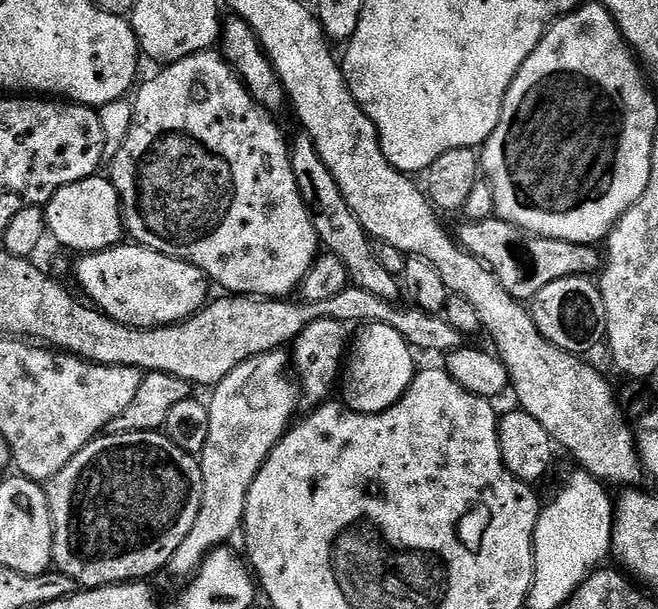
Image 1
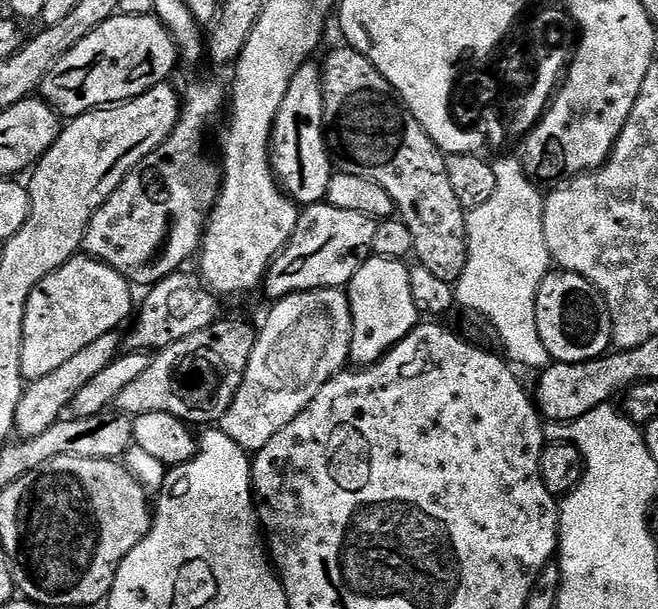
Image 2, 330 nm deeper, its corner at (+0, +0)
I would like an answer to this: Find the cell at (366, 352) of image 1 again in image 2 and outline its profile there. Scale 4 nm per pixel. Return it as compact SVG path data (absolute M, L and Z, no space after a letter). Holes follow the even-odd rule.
M372 256L354 274L346 286L352 315L350 360L353 365L367 366L381 360L402 338L414 331L420 322L414 298L410 295L409 265L404 260Z

